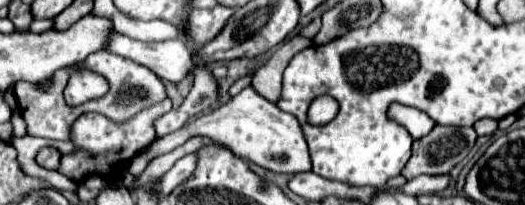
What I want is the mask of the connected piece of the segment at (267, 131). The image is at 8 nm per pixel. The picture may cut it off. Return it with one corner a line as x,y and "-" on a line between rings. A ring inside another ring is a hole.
247,86
241,94
237,94
229,102
221,104
213,112
203,114
203,116
187,122
177,132
171,132
171,134
155,140
145,152
141,152
139,156
135,156
129,162
127,172
131,172
133,176
139,176
143,172
143,168
147,166
147,162
151,162
159,154
175,150
177,146
185,144
191,136
211,138
213,142
225,146
231,154
235,154
235,156
239,156
247,162
253,162
253,164
257,164
265,170
277,172
277,174
295,176
299,172
309,172
311,170
311,158
309,158
307,142
305,142
299,120
295,116
279,110
273,102
267,102
251,86

